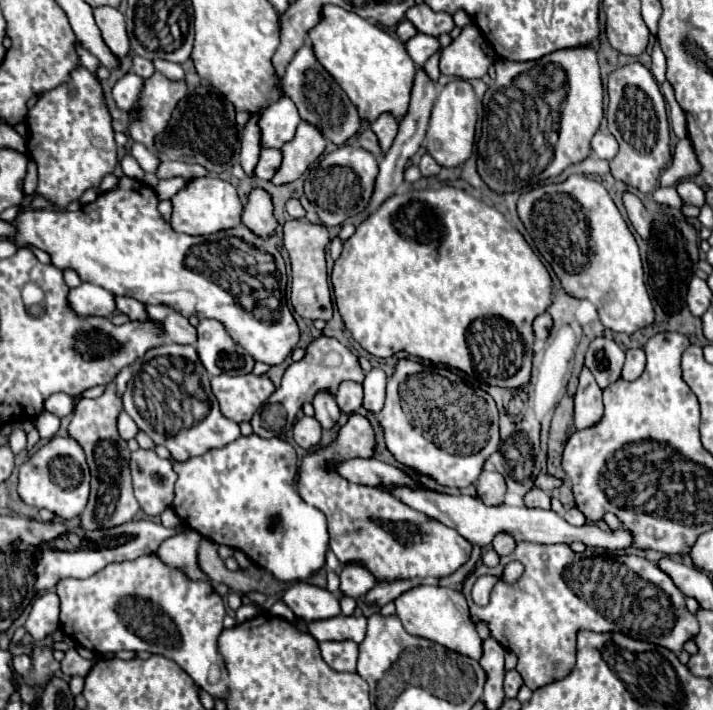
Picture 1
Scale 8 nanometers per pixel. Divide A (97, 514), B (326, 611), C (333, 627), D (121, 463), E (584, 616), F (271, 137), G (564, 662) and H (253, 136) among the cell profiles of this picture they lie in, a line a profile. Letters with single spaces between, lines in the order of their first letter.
A D
B
C
E G
F
H

